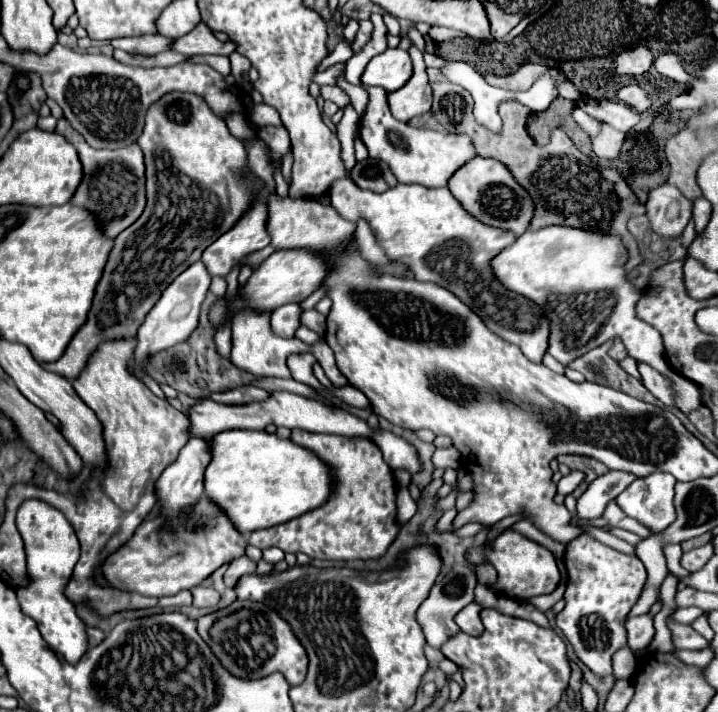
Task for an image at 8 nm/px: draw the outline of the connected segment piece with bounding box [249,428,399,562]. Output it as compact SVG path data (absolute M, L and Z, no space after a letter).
M291 430L291 440L315 452L333 470L333 492L321 508L313 508L287 524L255 530L249 544L265 550L271 546L283 552L303 552L319 560L357 560L379 558L397 536L395 516L395 482L393 472L385 464L379 448L367 438L347 438L337 434L315 434L307 430Z

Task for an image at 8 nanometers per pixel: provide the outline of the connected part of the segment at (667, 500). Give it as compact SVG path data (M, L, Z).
M651 474L637 478L617 498L617 506L653 532L667 528L673 522L673 486L677 480L669 474Z

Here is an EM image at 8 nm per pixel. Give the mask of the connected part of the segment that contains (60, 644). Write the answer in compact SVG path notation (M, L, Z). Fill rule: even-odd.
M25 500L17 512L17 528L25 542L27 552L27 572L31 584L17 590L17 600L21 610L37 622L43 640L51 646L55 654L61 654L67 662L77 664L89 648L87 626L77 616L71 600L65 598L63 588L73 574L73 566L79 560L79 540L67 522L67 518L39 500Z

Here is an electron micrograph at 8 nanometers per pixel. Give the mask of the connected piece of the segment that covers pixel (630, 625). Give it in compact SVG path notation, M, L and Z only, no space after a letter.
M649 614L629 618L625 628L627 628L627 644L633 652L645 650L649 646L649 642L653 640L653 634L655 634L653 616L649 616Z

